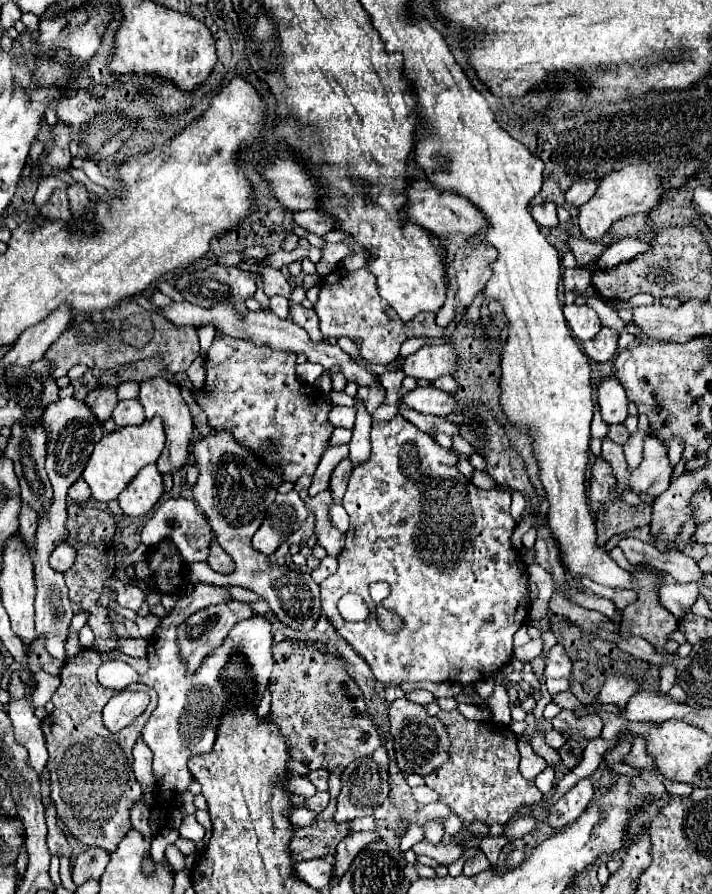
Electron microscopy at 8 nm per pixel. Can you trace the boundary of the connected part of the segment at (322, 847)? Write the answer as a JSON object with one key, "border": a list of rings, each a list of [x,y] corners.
{"border":[[[330,800],[330,804],[316,816],[316,822],[308,828],[296,828],[292,836],[292,858],[296,862],[312,860],[312,858],[324,858],[328,854],[336,852],[336,846],[342,838],[350,832],[350,822],[334,822],[336,812],[336,800]]]}

